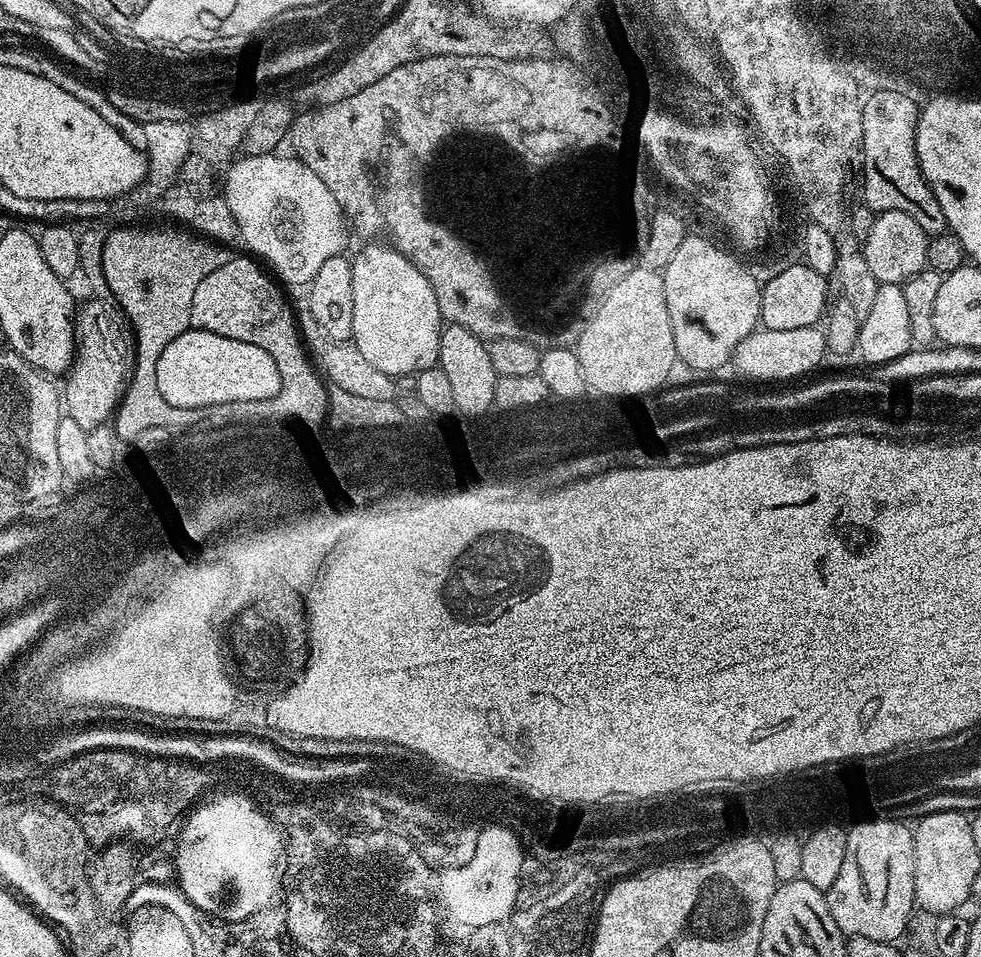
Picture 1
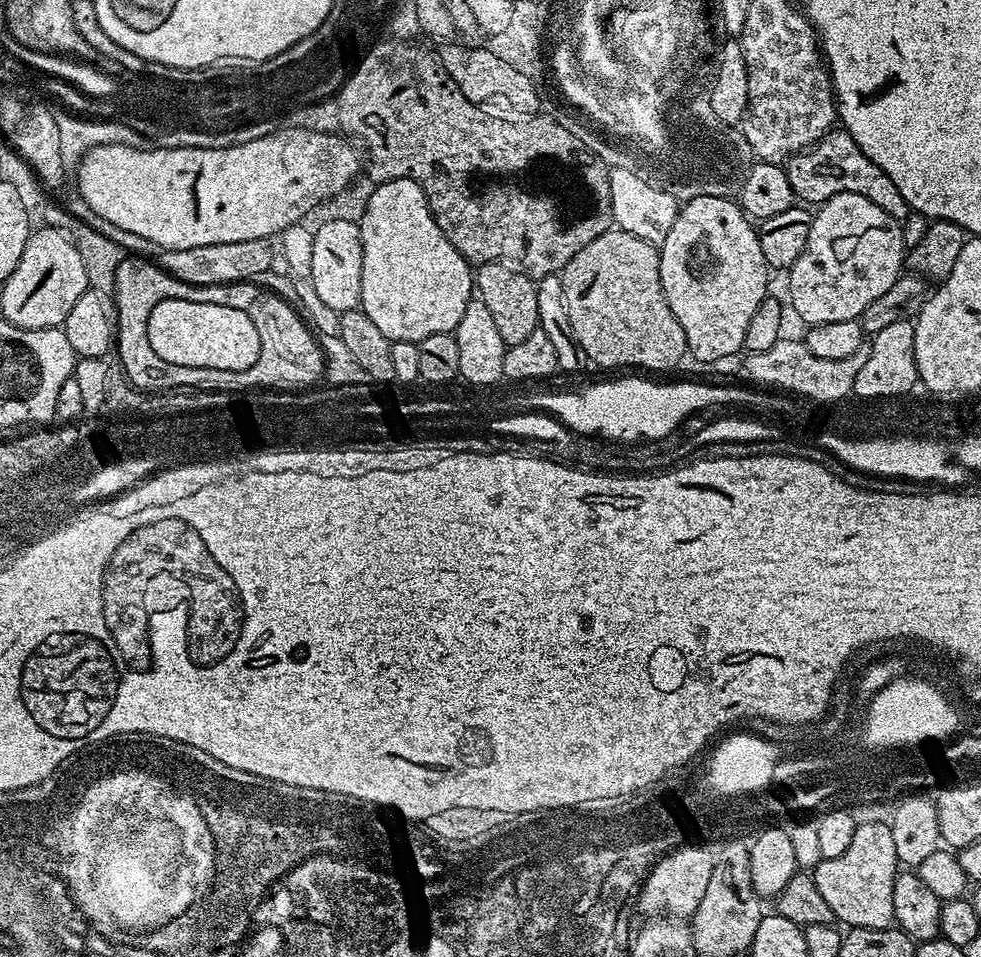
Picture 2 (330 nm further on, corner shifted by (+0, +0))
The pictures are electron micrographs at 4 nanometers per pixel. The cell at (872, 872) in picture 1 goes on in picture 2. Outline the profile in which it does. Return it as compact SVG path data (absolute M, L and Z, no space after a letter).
M857 823L854 838L838 858L821 860L811 873L833 917L848 928L887 928L894 920L894 884L898 861L887 823Z

